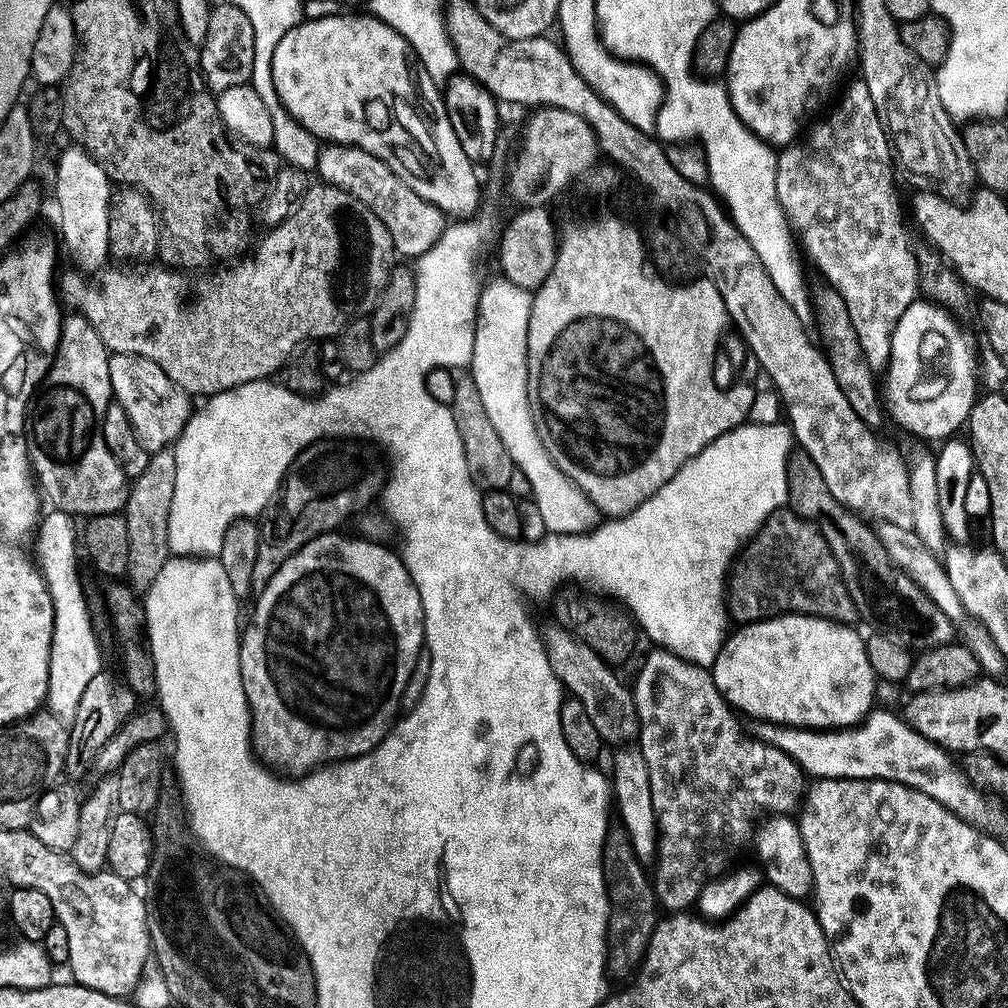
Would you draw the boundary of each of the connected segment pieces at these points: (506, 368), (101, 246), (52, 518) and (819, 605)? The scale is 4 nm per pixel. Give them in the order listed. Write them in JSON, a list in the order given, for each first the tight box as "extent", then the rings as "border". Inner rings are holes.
[{"extent":[470,278,602,534],"border":[[[497,278],[483,285],[480,289],[480,305],[476,308],[476,333],[474,334],[474,354],[470,365],[470,375],[474,386],[478,386],[478,395],[482,397],[482,407],[486,410],[486,418],[490,418],[490,426],[498,430],[498,438],[510,454],[515,471],[524,475],[528,483],[530,499],[542,513],[542,522],[546,522],[551,534],[582,534],[590,532],[602,523],[600,512],[588,498],[572,482],[554,466],[554,458],[546,454],[546,446],[542,446],[542,438],[538,438],[538,430],[534,426],[534,414],[530,410],[528,397],[528,323],[532,309],[533,293],[522,286],[514,286],[514,282]]]},{"extent":[56,146,114,274],"border":[[[79,146],[71,147],[61,154],[56,164],[56,208],[60,211],[60,232],[65,246],[76,259],[75,267],[92,274],[103,269],[110,260],[108,206],[112,203],[114,184],[89,152]]]},{"extent":[34,511,102,722],"border":[[[49,511],[41,519],[38,531],[34,536],[34,559],[40,567],[42,578],[50,590],[50,602],[54,606],[54,634],[50,646],[50,678],[48,679],[47,711],[68,722],[75,717],[78,701],[81,700],[90,678],[102,671],[100,664],[100,644],[96,641],[96,628],[92,625],[92,616],[88,613],[88,602],[80,586],[80,576],[76,573],[76,548],[78,552],[78,528],[75,528],[73,517],[66,512]]]},{"extent":[726,506,858,626],"border":[[[787,506],[780,508],[777,512],[771,512],[771,514],[764,519],[763,526],[756,531],[755,536],[753,536],[751,540],[747,541],[747,543],[741,547],[736,559],[733,560],[732,567],[726,577],[726,607],[729,617],[740,626],[753,624],[759,620],[770,620],[774,616],[786,616],[789,614],[798,616],[820,616],[824,620],[835,620],[838,624],[846,624],[849,626],[855,625],[858,620],[854,602],[846,590],[844,579],[840,576],[838,562],[834,558],[832,551],[826,546],[822,534],[809,520],[802,519],[797,512],[792,511],[792,509]]]}]

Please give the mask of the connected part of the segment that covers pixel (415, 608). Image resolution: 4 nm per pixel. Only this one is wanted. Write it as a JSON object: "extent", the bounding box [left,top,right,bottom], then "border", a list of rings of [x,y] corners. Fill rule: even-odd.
{"extent":[240,531,425,774],"border":[[[334,531],[315,536],[314,539],[307,540],[298,552],[286,558],[282,566],[278,566],[278,574],[274,574],[274,578],[270,578],[267,586],[255,597],[256,609],[252,612],[252,625],[243,629],[240,638],[240,673],[248,708],[252,711],[252,746],[265,765],[284,774],[307,774],[326,764],[365,756],[379,746],[397,719],[402,690],[406,690],[406,682],[410,682],[414,662],[425,647],[422,602],[403,559],[397,553],[395,556],[390,549],[383,548],[383,543],[357,538],[355,535],[340,535],[339,531]]]}

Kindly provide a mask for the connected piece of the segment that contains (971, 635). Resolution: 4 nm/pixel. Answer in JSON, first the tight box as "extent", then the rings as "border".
{"extent":[874,522,1006,678],"border":[[[880,522],[875,525],[874,529],[876,537],[882,542],[882,546],[886,546],[886,554],[890,554],[890,558],[896,563],[896,567],[901,568],[935,602],[938,610],[942,610],[942,614],[946,614],[946,618],[950,618],[950,622],[958,629],[959,635],[960,632],[964,635],[961,636],[963,643],[967,644],[968,649],[974,654],[974,658],[978,658],[981,673],[987,674],[992,678],[1003,677],[1006,657],[994,646],[990,634],[984,631],[980,627],[980,623],[972,619],[968,615],[968,611],[962,606],[962,602],[959,601],[958,594],[955,593],[954,586],[946,574],[941,557],[937,553],[930,551],[918,539],[911,528],[899,528],[893,524]]]}

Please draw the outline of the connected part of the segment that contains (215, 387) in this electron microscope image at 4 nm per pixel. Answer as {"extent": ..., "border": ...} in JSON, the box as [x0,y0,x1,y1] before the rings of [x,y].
{"extent":[58,183,394,398],"border":[[[313,183],[296,210],[291,212],[282,223],[269,227],[266,232],[268,233],[261,238],[260,245],[257,246],[253,256],[245,255],[240,258],[245,258],[245,260],[237,259],[235,261],[237,264],[233,268],[220,268],[213,276],[187,276],[184,272],[171,272],[168,268],[144,268],[139,272],[136,269],[139,267],[136,266],[116,266],[120,268],[108,266],[99,273],[100,280],[92,280],[83,271],[71,270],[72,272],[66,273],[65,276],[63,273],[59,277],[58,296],[67,307],[68,304],[72,307],[69,309],[85,316],[90,322],[90,326],[94,326],[94,330],[98,330],[98,338],[102,338],[109,353],[150,358],[150,362],[162,366],[166,378],[170,378],[170,382],[174,382],[181,390],[187,392],[189,397],[211,398],[220,392],[228,392],[231,388],[242,386],[246,382],[275,377],[280,372],[281,365],[300,348],[298,346],[303,340],[324,342],[329,338],[339,337],[341,330],[349,322],[367,317],[371,313],[372,309],[376,307],[376,301],[384,292],[384,287],[388,285],[388,279],[392,276],[394,249],[386,226],[361,200],[354,198],[346,190],[334,188],[330,184]]]}

